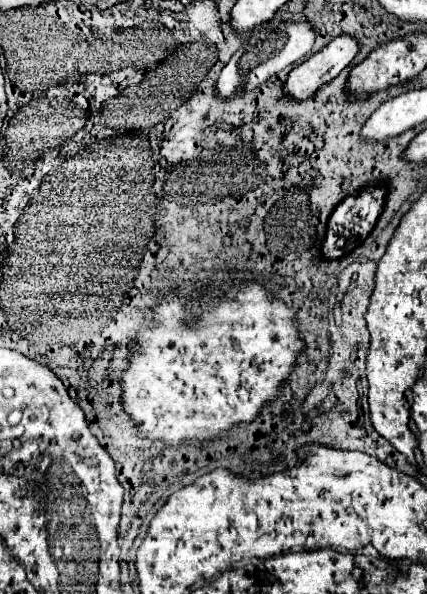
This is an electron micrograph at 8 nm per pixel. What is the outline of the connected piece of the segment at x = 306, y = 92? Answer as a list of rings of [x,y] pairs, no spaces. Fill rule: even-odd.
[[[351,36],[333,38],[323,50],[289,72],[283,84],[283,96],[303,102],[311,98],[323,84],[331,82],[355,58],[357,42]]]

